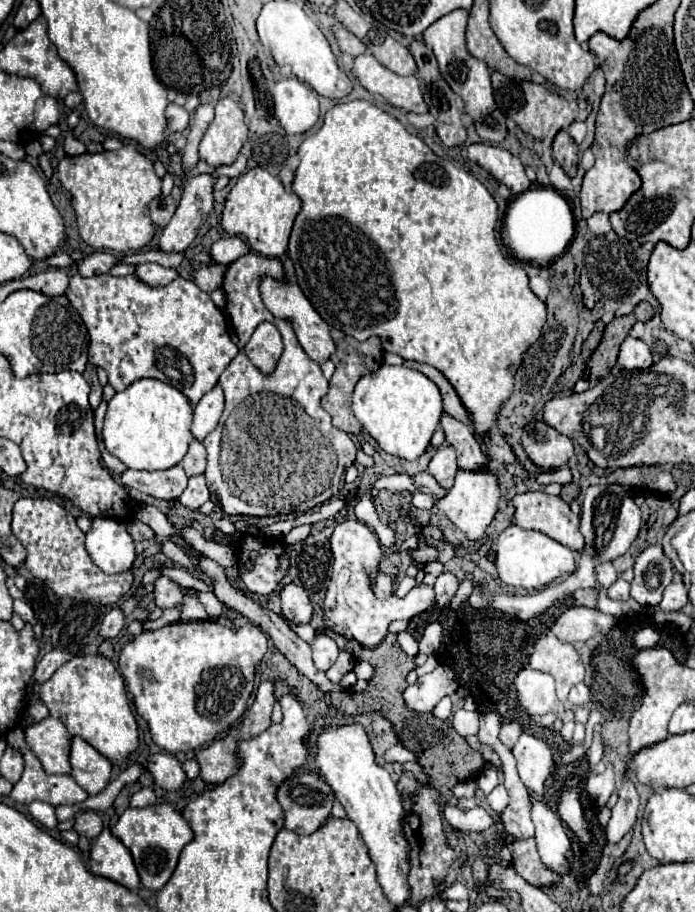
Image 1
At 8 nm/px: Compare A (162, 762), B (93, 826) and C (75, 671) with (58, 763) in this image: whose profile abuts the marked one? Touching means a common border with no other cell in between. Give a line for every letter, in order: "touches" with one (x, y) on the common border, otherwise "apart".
A: apart
B: apart
C: touches (61, 722)

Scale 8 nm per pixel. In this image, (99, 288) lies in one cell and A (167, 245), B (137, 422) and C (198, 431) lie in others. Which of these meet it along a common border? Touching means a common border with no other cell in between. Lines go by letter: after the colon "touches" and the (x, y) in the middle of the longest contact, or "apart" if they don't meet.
A: apart
B: touches (161, 382)
C: touches (205, 393)

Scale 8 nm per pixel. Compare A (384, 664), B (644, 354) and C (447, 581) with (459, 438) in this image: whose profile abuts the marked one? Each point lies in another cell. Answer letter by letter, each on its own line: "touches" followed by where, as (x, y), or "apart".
A: apart
B: apart
C: apart

